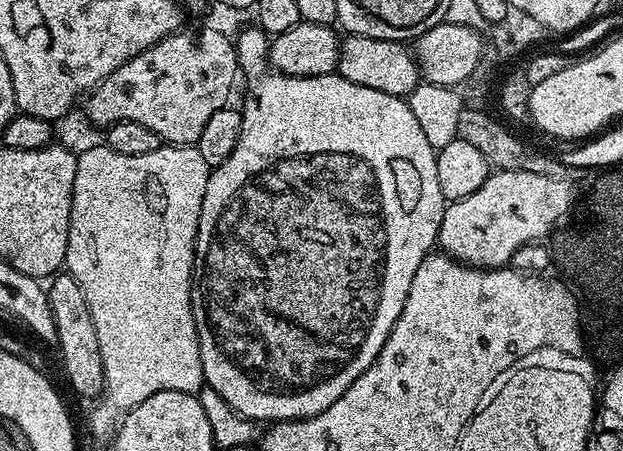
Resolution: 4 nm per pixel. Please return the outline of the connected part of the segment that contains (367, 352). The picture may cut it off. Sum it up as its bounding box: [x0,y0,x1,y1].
[192,26,446,425]

